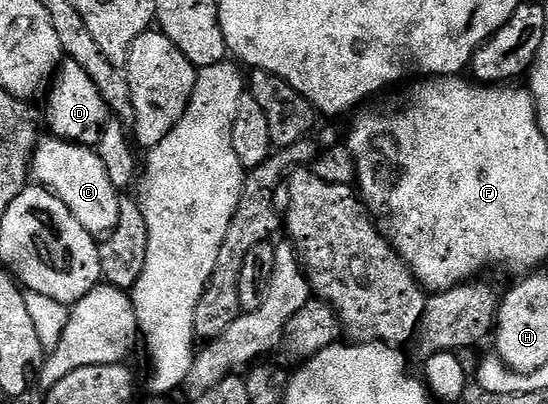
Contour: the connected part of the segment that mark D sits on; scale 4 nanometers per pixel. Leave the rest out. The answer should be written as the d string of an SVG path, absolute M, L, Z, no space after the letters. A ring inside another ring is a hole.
M63 59L49 88L45 93L47 112L44 112L45 127L46 124L50 127L49 135L73 144L96 146L100 142L100 134L104 134L112 117L104 98L100 98L100 90L96 90L88 73L81 66L76 66L76 62Z

